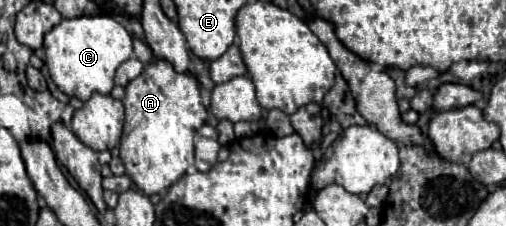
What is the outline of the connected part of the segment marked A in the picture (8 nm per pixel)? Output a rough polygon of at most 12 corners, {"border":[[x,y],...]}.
{"border":[[153,61],[127,85],[119,157],[162,195],[208,116],[194,75]]}

